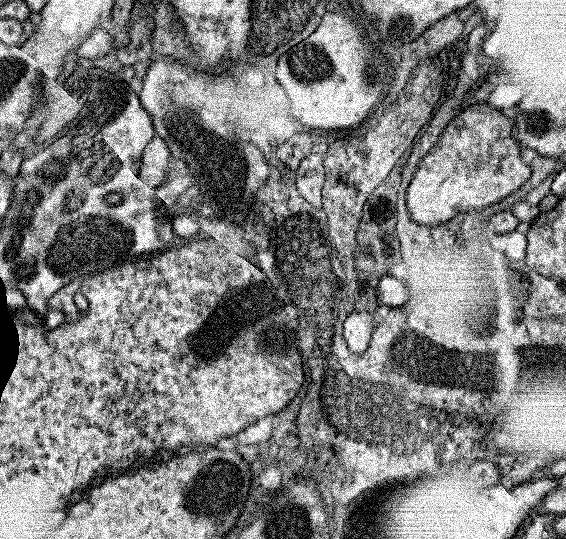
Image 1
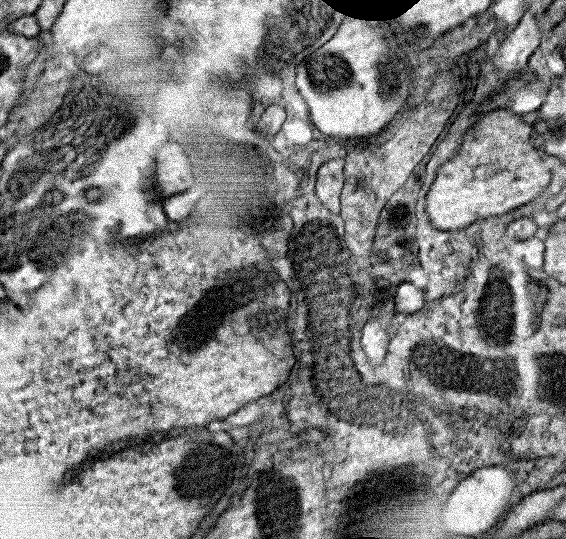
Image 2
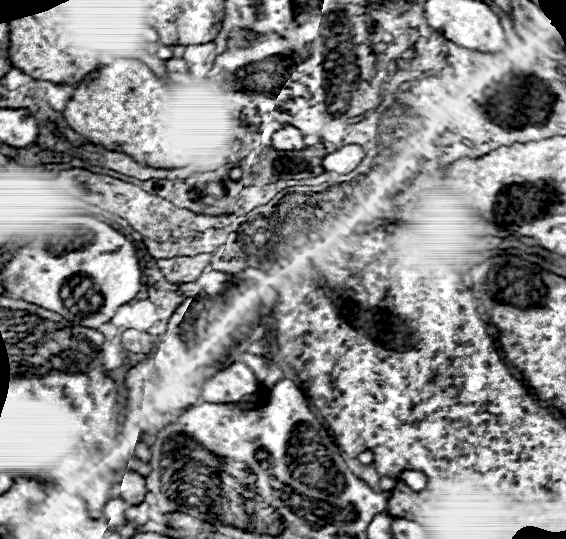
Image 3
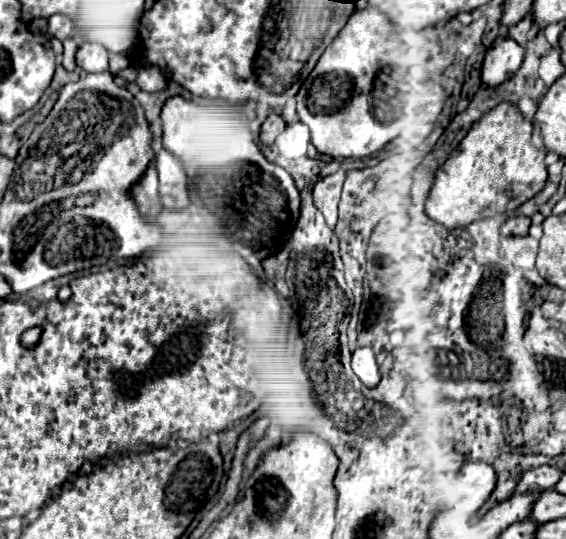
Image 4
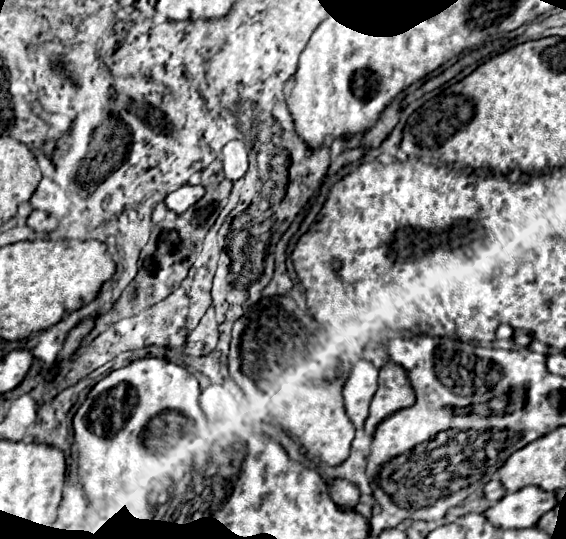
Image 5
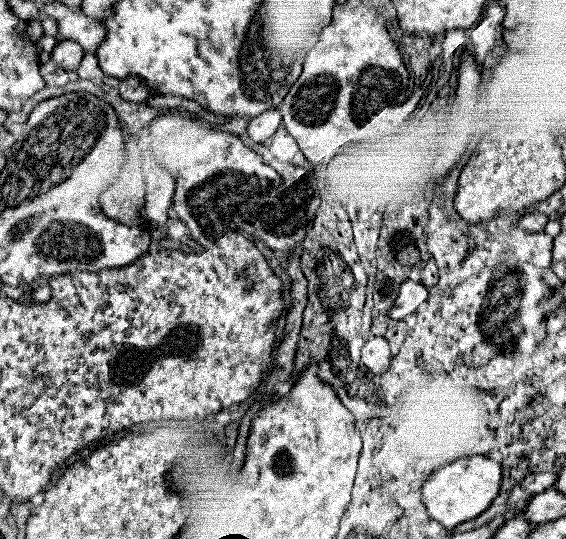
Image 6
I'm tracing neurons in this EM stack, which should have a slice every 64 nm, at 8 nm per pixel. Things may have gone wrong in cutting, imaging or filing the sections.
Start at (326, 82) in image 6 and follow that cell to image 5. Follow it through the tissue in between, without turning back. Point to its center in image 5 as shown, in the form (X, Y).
(130, 423)

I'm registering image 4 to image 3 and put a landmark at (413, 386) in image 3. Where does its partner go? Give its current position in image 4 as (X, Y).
(123, 359)

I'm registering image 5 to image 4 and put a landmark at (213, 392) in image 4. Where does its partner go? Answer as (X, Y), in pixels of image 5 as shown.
(382, 196)

